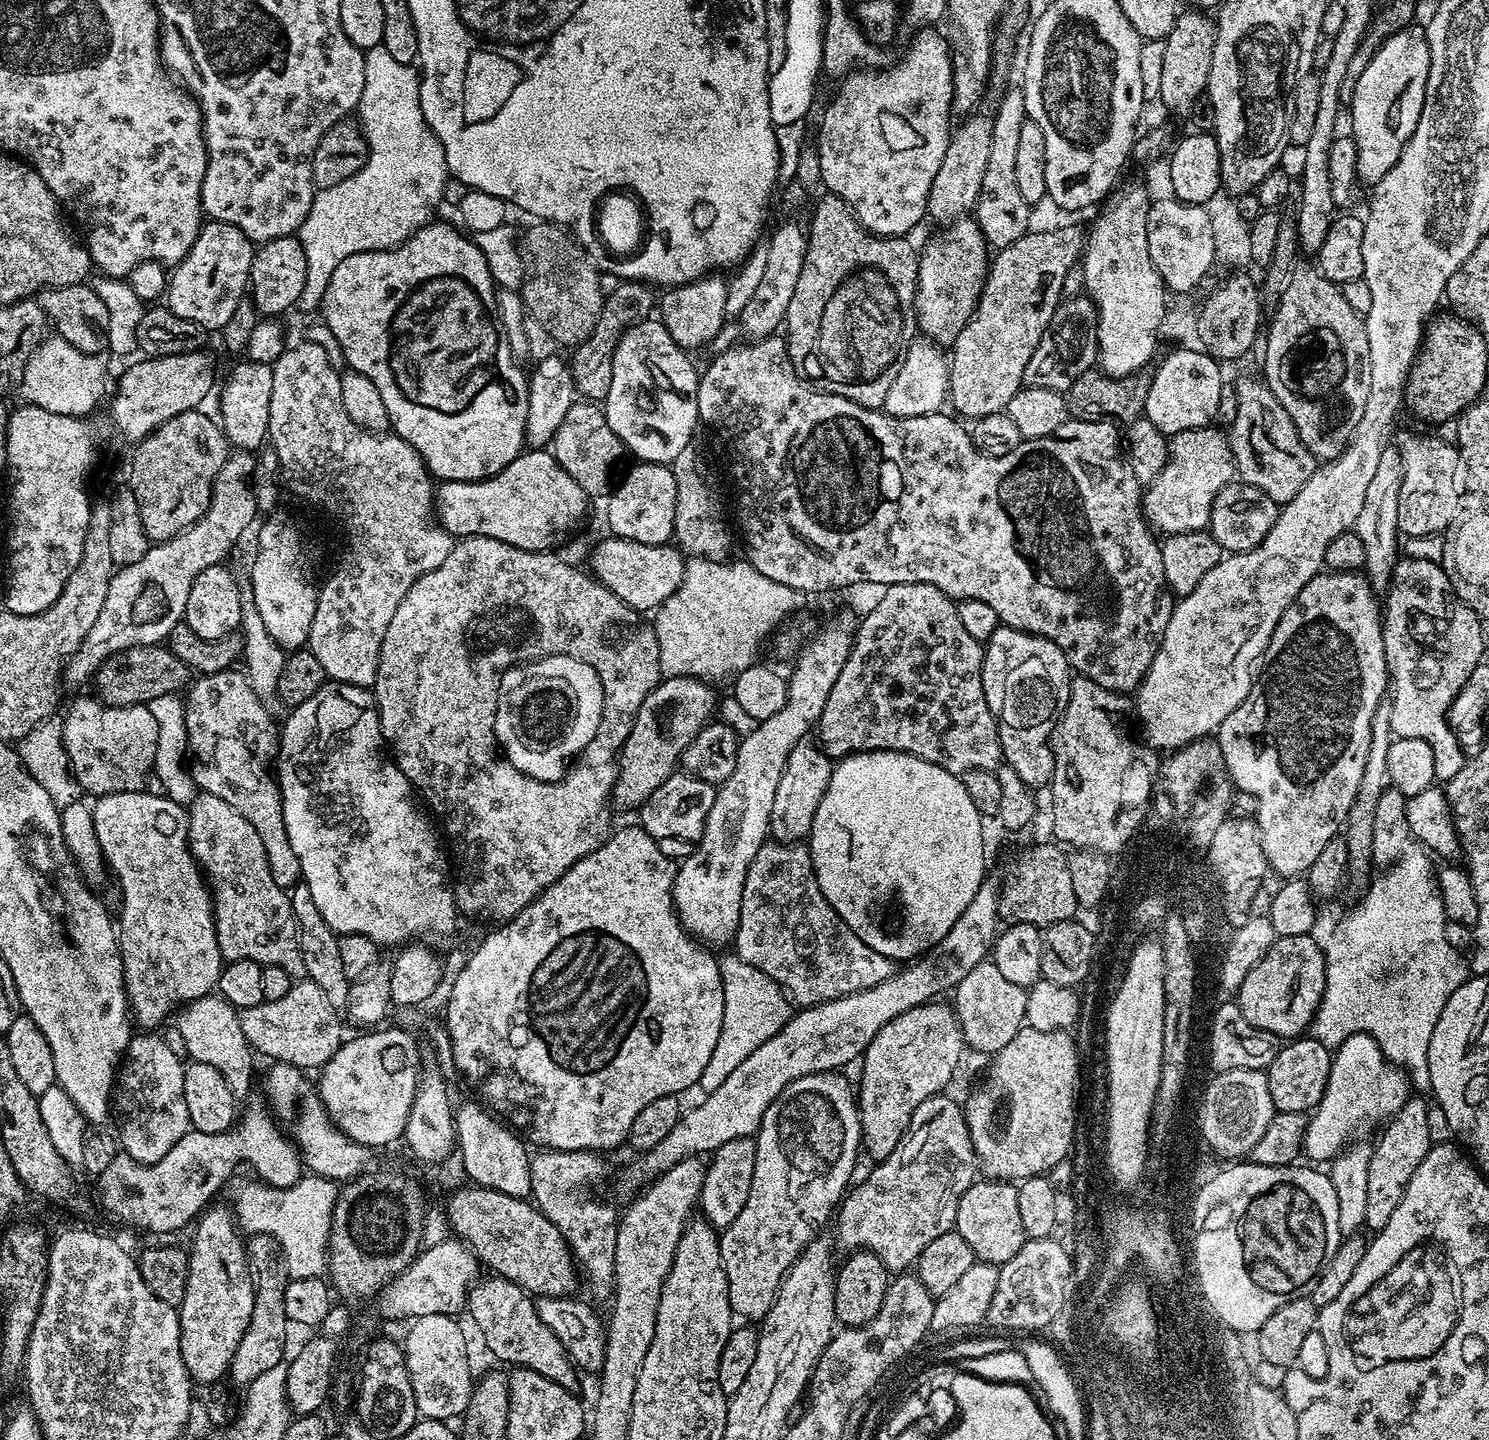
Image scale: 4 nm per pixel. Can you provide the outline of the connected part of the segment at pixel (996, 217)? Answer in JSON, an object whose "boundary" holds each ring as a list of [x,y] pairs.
{"boundary":[[[1023,87],[1012,88],[1000,100],[992,116],[994,134],[990,134],[990,159],[986,165],[986,174],[982,178],[982,190],[976,199],[974,219],[979,224],[984,239],[993,249],[999,250],[1018,242],[1030,230],[1028,212],[1030,206],[1018,190],[1016,158],[1018,137],[1022,131],[1022,122],[1028,119]]]}

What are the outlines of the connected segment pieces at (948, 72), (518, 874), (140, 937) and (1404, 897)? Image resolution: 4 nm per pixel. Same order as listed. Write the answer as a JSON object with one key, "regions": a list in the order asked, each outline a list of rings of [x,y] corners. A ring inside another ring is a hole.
{"regions":[[[[929,26],[917,31],[912,40],[912,45],[904,52],[904,57],[897,62],[893,68],[888,68],[885,72],[864,72],[868,70],[856,70],[844,79],[839,81],[840,89],[836,92],[836,97],[828,104],[828,109],[824,112],[824,117],[820,120],[820,137],[814,143],[814,151],[820,156],[820,179],[823,187],[829,193],[842,202],[856,215],[856,220],[867,232],[873,236],[903,236],[909,235],[908,231],[919,222],[925,219],[928,210],[928,195],[930,186],[934,182],[934,174],[938,174],[938,166],[942,166],[942,158],[946,158],[946,146],[952,139],[954,131],[954,113],[952,111],[952,95],[954,86],[952,85],[952,52],[950,44],[943,40],[936,33],[935,27]]],[[[466,536],[457,539],[452,545],[446,562],[442,562],[438,570],[430,570],[422,574],[422,578],[418,578],[418,582],[410,586],[406,598],[398,605],[390,626],[386,626],[386,638],[382,638],[380,661],[376,667],[374,695],[376,708],[380,712],[384,743],[394,753],[396,767],[402,770],[408,783],[418,793],[419,799],[421,801],[424,799],[432,807],[431,815],[438,821],[443,835],[447,839],[448,836],[452,839],[450,852],[454,857],[454,895],[457,909],[463,915],[465,912],[468,916],[481,916],[484,920],[496,920],[492,922],[512,920],[526,905],[537,900],[555,880],[562,878],[562,874],[566,874],[566,870],[570,870],[574,862],[586,858],[586,854],[598,850],[598,846],[604,843],[610,832],[608,804],[610,808],[612,784],[616,780],[614,761],[617,759],[620,747],[624,745],[630,734],[630,726],[636,717],[636,711],[640,709],[642,702],[646,702],[646,694],[650,694],[650,690],[654,690],[662,679],[660,647],[655,627],[649,621],[647,624],[644,621],[647,619],[641,613],[631,608],[626,602],[622,602],[622,598],[614,595],[605,584],[593,578],[587,571],[579,572],[574,565],[567,564],[562,557],[556,555],[560,554],[552,550],[546,552],[522,550],[506,542],[498,542],[498,538]],[[554,655],[573,656],[575,659],[588,663],[597,671],[604,691],[604,714],[596,736],[591,738],[589,744],[571,761],[563,779],[541,783],[538,786],[537,781],[516,770],[498,751],[495,736],[495,710],[498,706],[500,676],[508,668],[517,662]]],[[[141,790],[139,792],[115,792],[105,796],[95,797],[92,804],[94,830],[97,831],[98,844],[103,852],[103,863],[116,875],[120,883],[120,916],[118,912],[118,939],[120,942],[120,957],[124,963],[124,989],[128,995],[128,1006],[135,1023],[140,1024],[141,1029],[156,1030],[156,1027],[168,1016],[172,1007],[177,1007],[179,1002],[187,1001],[189,998],[207,996],[220,983],[220,970],[222,957],[218,946],[218,934],[216,933],[216,917],[212,914],[212,894],[210,885],[200,867],[192,855],[192,847],[188,845],[188,813],[185,805],[172,801],[165,794],[157,794]]],[[[1423,847],[1405,848],[1394,863],[1381,871],[1384,873],[1380,877],[1377,875],[1367,885],[1368,893],[1361,898],[1360,904],[1354,905],[1337,922],[1328,944],[1326,940],[1323,945],[1326,986],[1310,1025],[1311,1039],[1322,1042],[1322,1046],[1330,1050],[1359,1032],[1372,1036],[1386,1059],[1408,1073],[1415,1091],[1417,1088],[1420,1094],[1428,1094],[1432,1090],[1428,1051],[1434,1026],[1438,1026],[1438,1014],[1442,1014],[1442,1006],[1450,1002],[1450,994],[1454,994],[1454,990],[1458,990],[1458,986],[1462,986],[1470,976],[1470,964],[1465,953],[1463,956],[1448,941],[1449,925],[1440,897],[1438,868],[1432,865],[1431,859],[1433,857]]]]}

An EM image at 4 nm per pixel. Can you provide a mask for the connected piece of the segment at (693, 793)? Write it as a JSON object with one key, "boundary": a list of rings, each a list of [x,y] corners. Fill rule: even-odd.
{"boundary":[[[683,770],[673,771],[672,776],[666,778],[666,782],[662,782],[662,786],[658,786],[658,790],[654,790],[654,794],[650,794],[648,801],[639,805],[639,827],[643,828],[646,834],[650,834],[650,838],[654,838],[654,842],[658,846],[658,850],[662,850],[662,854],[673,858],[688,856],[702,842],[706,830],[706,814],[710,814],[710,806],[714,806],[716,789],[717,785],[702,782],[702,778],[694,778]]]}

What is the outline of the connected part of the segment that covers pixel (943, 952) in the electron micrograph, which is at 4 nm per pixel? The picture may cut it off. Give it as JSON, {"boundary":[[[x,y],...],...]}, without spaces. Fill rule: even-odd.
{"boundary":[[[985,878],[978,886],[978,894],[974,894],[970,906],[966,906],[958,922],[950,926],[946,938],[942,938],[923,956],[901,967],[904,968],[901,972],[900,969],[893,971],[886,982],[878,982],[876,986],[864,988],[861,992],[851,992],[848,996],[801,1007],[800,1013],[792,1014],[773,1037],[762,1042],[737,1069],[732,1070],[722,1086],[707,1093],[703,1097],[705,1100],[694,1105],[689,1112],[687,1109],[674,1130],[670,1130],[670,1134],[666,1134],[658,1146],[643,1153],[642,1158],[637,1159],[640,1160],[637,1164],[630,1165],[621,1174],[621,1190],[635,1193],[649,1178],[659,1176],[687,1156],[704,1154],[700,1152],[711,1154],[718,1150],[718,1146],[726,1146],[726,1142],[755,1137],[760,1128],[760,1119],[766,1114],[770,1102],[782,1094],[787,1084],[811,1072],[844,1070],[851,1060],[859,1061],[863,1057],[866,1046],[874,1042],[874,1034],[878,1034],[886,1022],[898,1018],[898,1014],[914,1006],[943,997],[940,996],[943,992],[951,993],[962,978],[974,970],[974,966],[989,959],[998,935],[999,901],[1000,884],[992,881],[992,878]]]}

